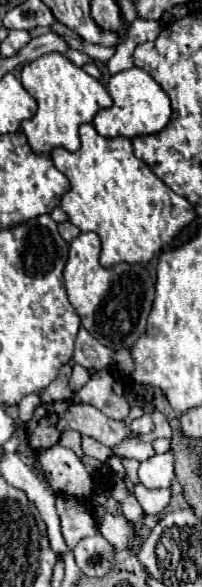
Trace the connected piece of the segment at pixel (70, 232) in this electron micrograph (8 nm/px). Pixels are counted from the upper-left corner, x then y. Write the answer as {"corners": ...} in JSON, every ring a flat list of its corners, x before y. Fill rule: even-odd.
{"corners":[[66,220,66,222,62,222,62,224,60,224,60,236,62,236,66,242,72,242,78,234,80,234,80,228,78,228,78,226,74,226,72,222,68,222,68,220]]}

